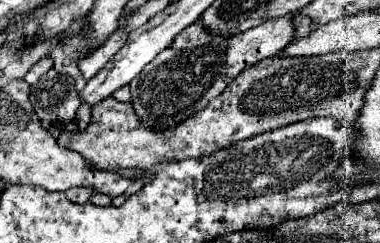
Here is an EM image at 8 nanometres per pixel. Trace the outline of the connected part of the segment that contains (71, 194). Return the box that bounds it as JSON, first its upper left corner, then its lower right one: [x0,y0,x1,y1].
[66,186,96,204]

